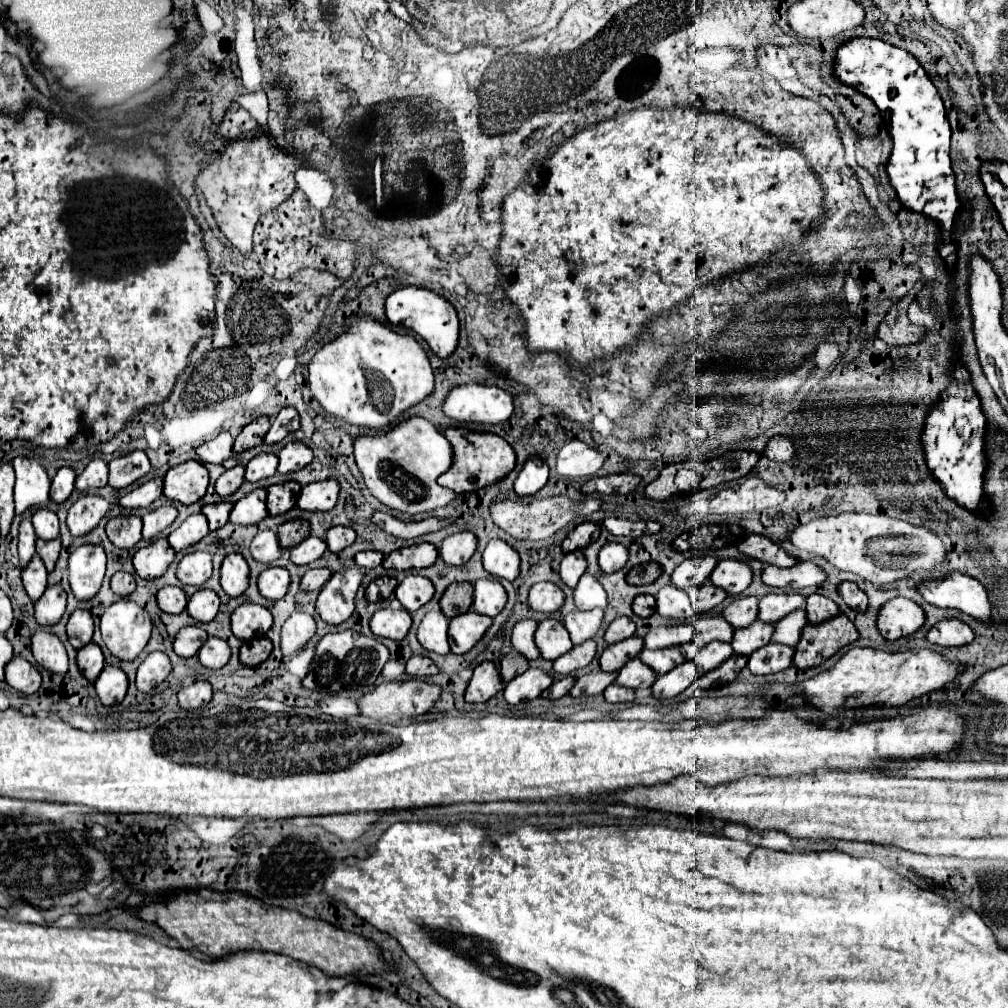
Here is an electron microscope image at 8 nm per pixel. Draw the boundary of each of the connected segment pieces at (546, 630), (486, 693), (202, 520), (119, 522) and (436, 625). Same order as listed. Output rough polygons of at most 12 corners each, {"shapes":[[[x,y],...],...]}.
{"shapes":[[[556,619],[536,629],[536,645],[544,659],[568,653],[570,637]],[[492,661],[474,667],[468,703],[484,703],[504,689]],[[202,513],[190,515],[168,535],[174,551],[182,551],[208,535]],[[114,517],[106,525],[108,539],[132,549],[142,539],[140,517]],[[440,609],[424,615],[420,645],[448,655],[448,617]]]}

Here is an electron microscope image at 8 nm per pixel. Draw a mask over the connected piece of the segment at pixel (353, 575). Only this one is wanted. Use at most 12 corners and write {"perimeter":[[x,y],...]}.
{"perimeter":[[364,571],[334,573],[322,587],[316,611],[340,625],[354,613]]}

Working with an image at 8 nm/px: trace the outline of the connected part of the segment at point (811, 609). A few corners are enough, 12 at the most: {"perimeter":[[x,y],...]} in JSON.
{"perimeter":[[822,595],[806,597],[808,623],[838,615],[838,605]]}

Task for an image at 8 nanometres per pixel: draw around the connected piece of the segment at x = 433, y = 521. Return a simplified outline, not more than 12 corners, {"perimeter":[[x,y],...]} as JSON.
{"perimeter":[[376,511],[372,523],[382,531],[414,539],[438,531],[450,521],[422,519],[404,523],[388,513]]}

